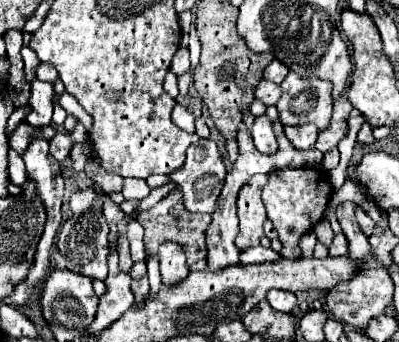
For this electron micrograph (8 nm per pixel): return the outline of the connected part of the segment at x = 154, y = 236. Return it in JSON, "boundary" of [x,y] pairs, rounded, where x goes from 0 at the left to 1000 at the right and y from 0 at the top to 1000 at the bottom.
{"boundary":[[[436,553],[426,570],[416,570],[401,594],[391,594],[381,611],[371,617],[356,617],[346,623],[341,635],[351,646],[351,658],[361,664],[361,716],[366,716],[366,740],[376,746],[391,746],[396,740],[396,722],[416,705],[441,705],[456,716],[461,740],[466,740],[466,757],[471,757],[471,775],[486,775],[491,763],[506,763],[516,757],[516,670],[531,646],[526,629],[511,629],[511,623],[476,623],[466,605],[461,605],[461,582],[456,582],[456,558],[451,553]]]}

